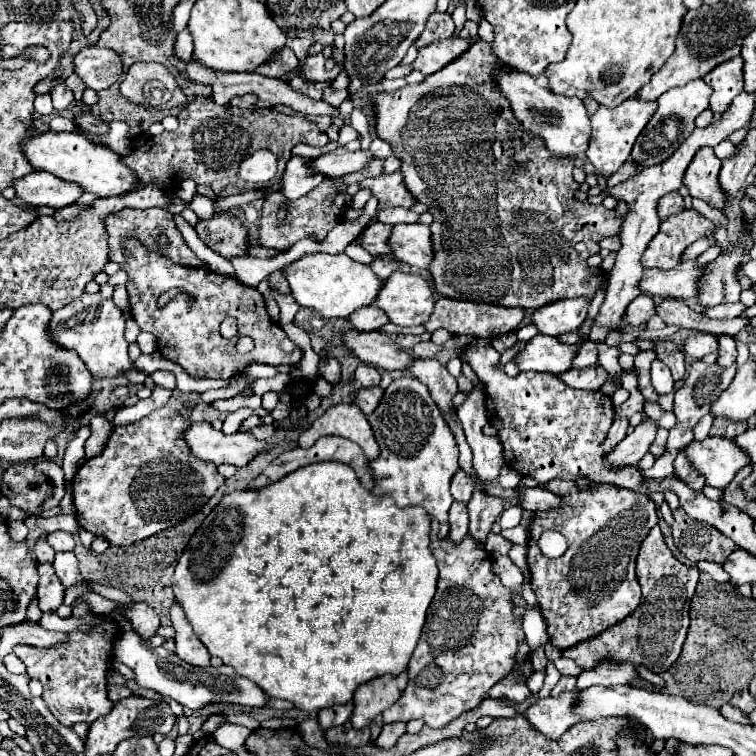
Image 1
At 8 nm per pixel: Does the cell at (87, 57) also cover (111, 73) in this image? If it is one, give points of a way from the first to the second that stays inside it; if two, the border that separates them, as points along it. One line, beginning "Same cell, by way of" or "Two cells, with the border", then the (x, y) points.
Same cell, by way of (100, 62)

